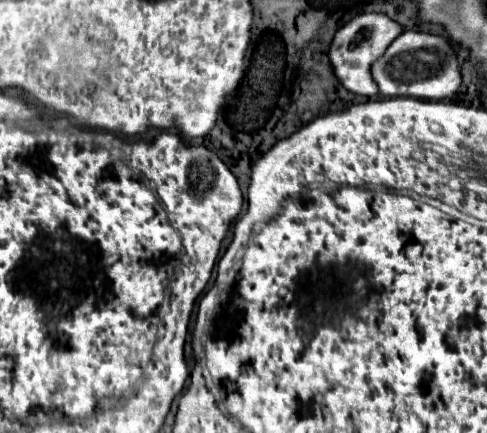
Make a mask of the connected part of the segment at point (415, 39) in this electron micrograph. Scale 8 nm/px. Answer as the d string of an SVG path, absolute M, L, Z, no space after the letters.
M408 30L398 36L384 56L374 64L374 80L384 96L412 96L420 100L444 100L456 94L462 86L460 58L452 42L444 36Z

